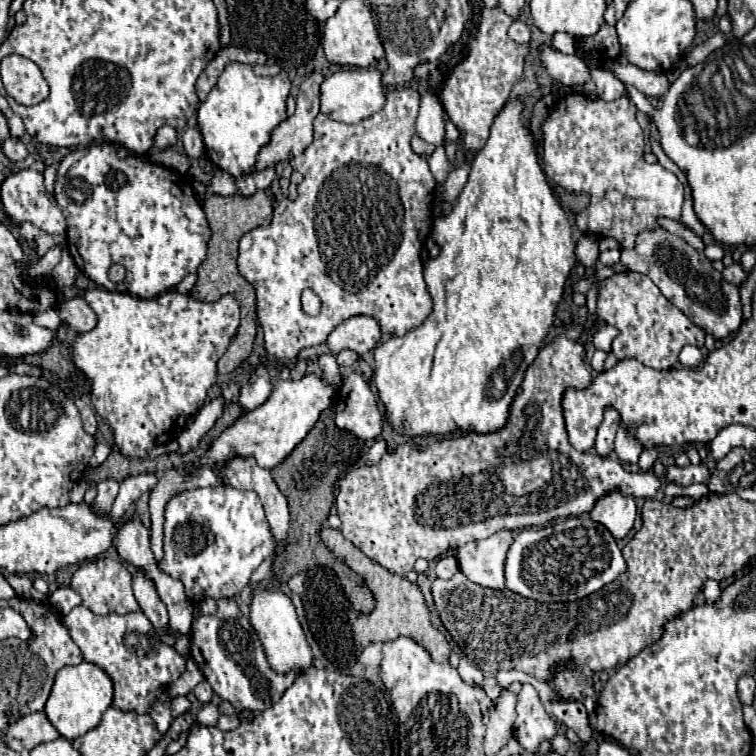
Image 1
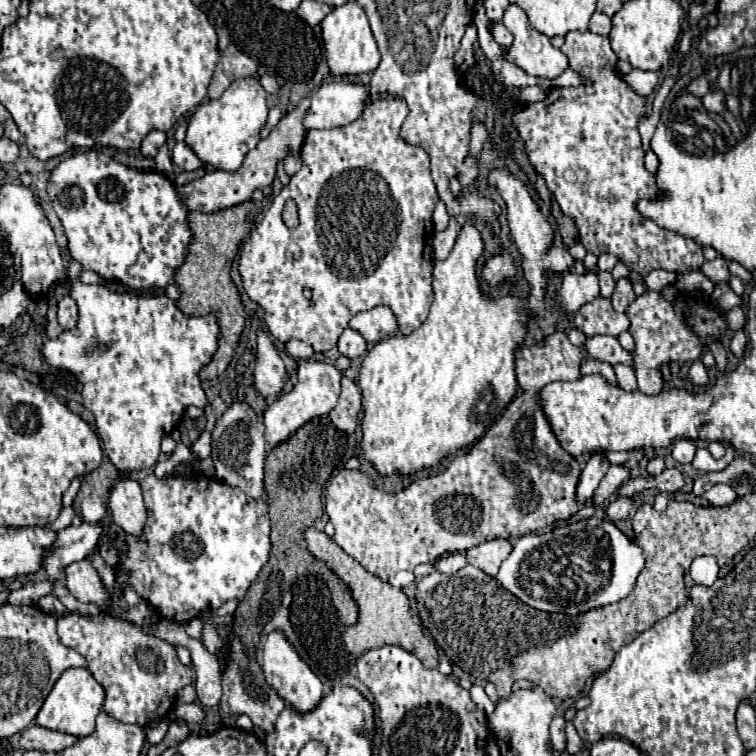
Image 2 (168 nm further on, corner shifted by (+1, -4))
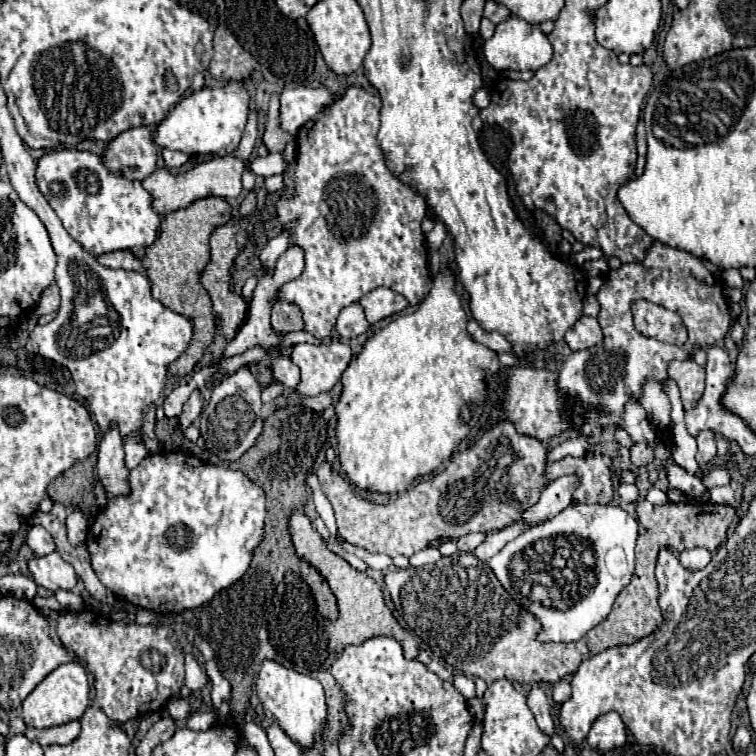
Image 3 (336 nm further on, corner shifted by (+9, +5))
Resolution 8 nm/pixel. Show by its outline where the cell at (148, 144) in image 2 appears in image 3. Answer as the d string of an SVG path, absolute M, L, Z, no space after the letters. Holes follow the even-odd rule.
M138 126L118 134L106 144L102 162L112 174L120 174L130 182L144 180L156 170L158 162L152 132L146 126Z

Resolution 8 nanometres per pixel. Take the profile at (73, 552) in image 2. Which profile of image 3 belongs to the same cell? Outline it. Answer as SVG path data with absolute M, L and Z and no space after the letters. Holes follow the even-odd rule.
M32 526L26 536L26 542L34 550L36 556L44 556L44 554L50 554L56 550L52 536L42 526Z

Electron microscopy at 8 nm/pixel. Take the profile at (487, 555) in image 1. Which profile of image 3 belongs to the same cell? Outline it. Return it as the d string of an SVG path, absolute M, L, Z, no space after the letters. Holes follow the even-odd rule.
M476 532L476 534L466 534L466 536L458 538L456 546L458 546L460 552L470 552L470 550L474 550L474 548L484 540L484 538L486 538L486 536L480 534L480 532Z

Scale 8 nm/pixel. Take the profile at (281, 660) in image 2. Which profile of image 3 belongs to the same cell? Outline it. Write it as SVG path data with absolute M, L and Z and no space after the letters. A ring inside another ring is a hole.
M264 660L256 680L256 694L264 704L264 710L278 722L278 726L300 746L304 748L320 748L322 746L322 730L326 726L326 700L324 688L316 678L298 674L296 670L284 668L278 662Z

